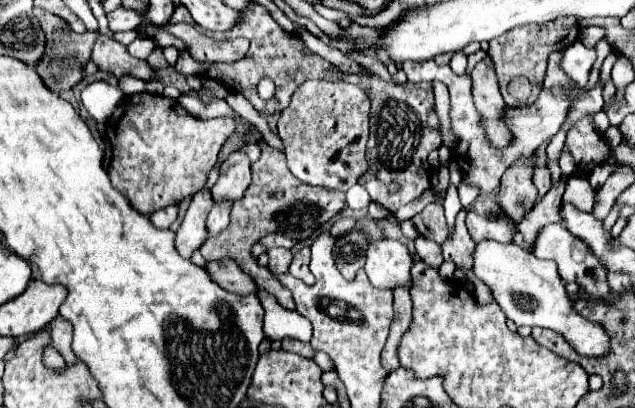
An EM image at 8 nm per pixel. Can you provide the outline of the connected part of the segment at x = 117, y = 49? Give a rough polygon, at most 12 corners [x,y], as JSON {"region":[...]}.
{"region":[[99,34],[91,60],[105,72],[155,80],[145,60]]}

